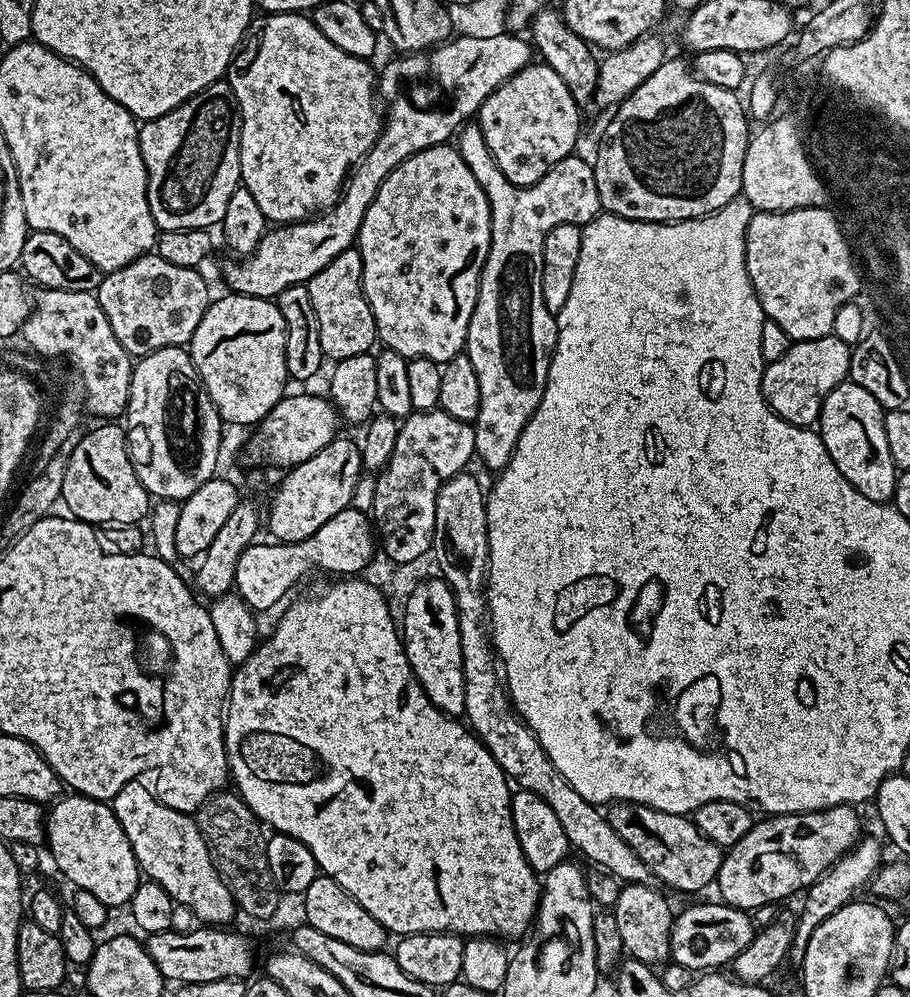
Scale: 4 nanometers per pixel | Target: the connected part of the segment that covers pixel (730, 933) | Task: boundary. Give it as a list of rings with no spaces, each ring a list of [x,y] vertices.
[[[715,903],[692,904],[675,913],[670,930],[671,963],[686,966],[693,974],[703,974],[731,965],[732,960],[750,946],[754,935],[753,917],[743,908]]]

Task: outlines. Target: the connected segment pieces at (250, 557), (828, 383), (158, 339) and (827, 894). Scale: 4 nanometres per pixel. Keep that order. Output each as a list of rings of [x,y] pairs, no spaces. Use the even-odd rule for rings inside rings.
[[[355,506],[342,510],[330,518],[326,525],[316,530],[310,538],[302,542],[284,543],[270,540],[253,542],[250,547],[242,552],[235,567],[234,590],[238,597],[254,612],[268,610],[274,607],[306,574],[312,570],[324,570],[334,573],[334,576],[359,575],[372,560],[374,548],[376,552],[376,536],[371,517],[363,510]]]
[[[833,334],[795,341],[778,362],[765,364],[762,374],[764,401],[786,422],[799,428],[812,428],[819,421],[830,390],[849,379],[851,357],[852,348]]]
[[[145,254],[118,270],[101,275],[94,295],[114,330],[114,338],[133,358],[148,356],[154,350],[179,348],[192,339],[198,322],[210,303],[203,271],[173,266],[166,258]]]
[[[867,836],[857,840],[856,847],[847,856],[831,864],[803,893],[804,909],[799,909],[796,918],[794,942],[788,951],[789,961],[803,961],[804,951],[810,942],[810,934],[814,934],[814,930],[818,930],[818,926],[822,922],[826,922],[826,918],[830,918],[830,914],[842,910],[842,906],[853,903],[854,897],[857,895],[855,892],[859,888],[867,889],[871,885],[872,875],[880,868],[882,857],[880,857],[879,842],[874,837]]]

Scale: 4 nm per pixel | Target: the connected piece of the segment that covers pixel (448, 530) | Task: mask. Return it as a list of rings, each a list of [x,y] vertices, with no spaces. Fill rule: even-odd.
[[[465,470],[454,474],[438,490],[438,507],[434,509],[434,538],[430,549],[431,559],[436,559],[439,579],[444,580],[454,594],[458,610],[458,634],[462,642],[462,670],[466,678],[466,706],[464,716],[469,729],[486,746],[498,762],[504,775],[517,789],[538,795],[554,810],[559,825],[565,830],[571,847],[588,860],[624,884],[643,884],[650,873],[646,862],[614,834],[607,815],[597,805],[590,803],[570,786],[550,762],[546,750],[530,730],[528,723],[516,713],[508,696],[496,650],[492,646],[488,622],[488,502],[486,488],[476,476]]]

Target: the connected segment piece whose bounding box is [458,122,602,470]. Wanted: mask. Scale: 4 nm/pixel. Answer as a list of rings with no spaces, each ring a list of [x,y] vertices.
[[[479,123],[464,125],[458,136],[458,147],[466,166],[470,166],[474,178],[478,178],[478,186],[482,186],[486,194],[492,215],[492,245],[482,270],[480,296],[476,299],[474,314],[470,318],[466,354],[470,362],[474,362],[474,374],[478,374],[480,391],[480,409],[474,422],[476,456],[486,467],[499,470],[510,462],[526,422],[530,422],[534,410],[538,410],[542,402],[552,354],[556,350],[556,318],[554,313],[546,310],[546,302],[542,302],[542,242],[546,242],[546,234],[550,234],[554,226],[589,224],[601,215],[602,209],[594,167],[589,161],[587,164],[580,154],[570,155],[558,162],[537,184],[519,188],[508,181],[498,162],[494,162],[486,146],[486,138],[482,138]]]

